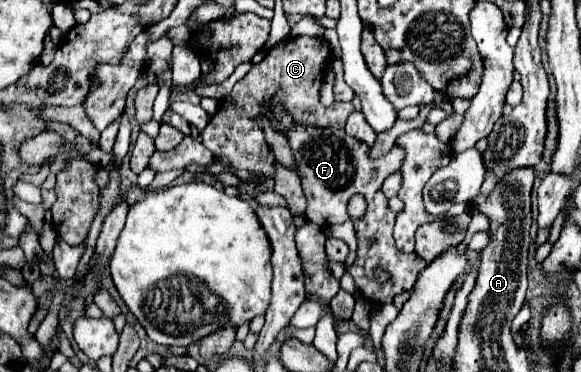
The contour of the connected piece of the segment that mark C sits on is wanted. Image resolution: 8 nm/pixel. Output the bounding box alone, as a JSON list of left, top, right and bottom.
[202,37,354,177]

